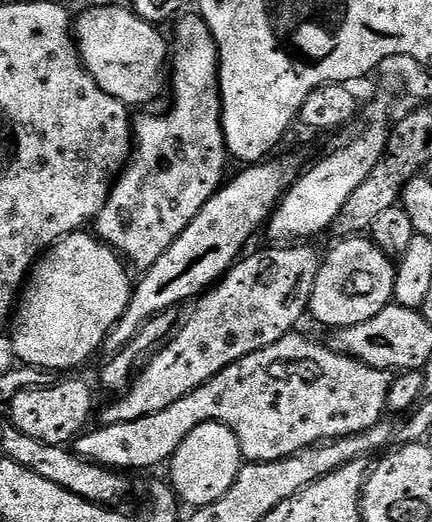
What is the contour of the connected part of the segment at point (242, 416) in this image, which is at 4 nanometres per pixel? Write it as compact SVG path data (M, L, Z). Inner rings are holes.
M293 332L282 340L258 352L242 356L242 360L222 368L218 376L194 388L194 392L182 396L182 400L174 400L174 404L162 408L162 412L154 412L150 416L142 416L138 420L122 424L100 424L97 425L97 430L89 429L81 433L75 439L74 452L79 458L97 462L98 465L108 466L112 470L148 470L159 462L167 463L178 444L186 440L191 430L207 422L220 422L230 428L230 432L234 432L240 445L240 453L248 462L282 460L286 456L292 456L294 452L313 446L316 442L354 436L375 426L385 417L388 410L386 396L390 392L392 379L393 375L389 371L367 366L357 358L351 358L349 354L333 350L331 345L324 343L323 346L312 338L303 338L300 332Z

